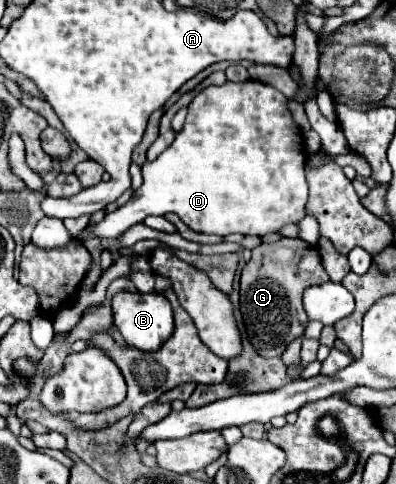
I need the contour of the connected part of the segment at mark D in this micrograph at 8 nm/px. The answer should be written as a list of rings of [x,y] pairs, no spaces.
[[[261,81],[233,83],[205,87],[189,105],[189,113],[183,129],[175,135],[175,141],[155,161],[145,163],[143,185],[133,191],[129,203],[119,207],[115,213],[105,215],[101,223],[89,227],[87,233],[101,237],[119,237],[135,223],[141,223],[147,215],[177,213],[179,219],[199,233],[213,235],[269,235],[289,223],[297,223],[305,217],[307,203],[307,181],[305,181],[305,151],[303,135],[291,117],[287,97],[273,85]]]

